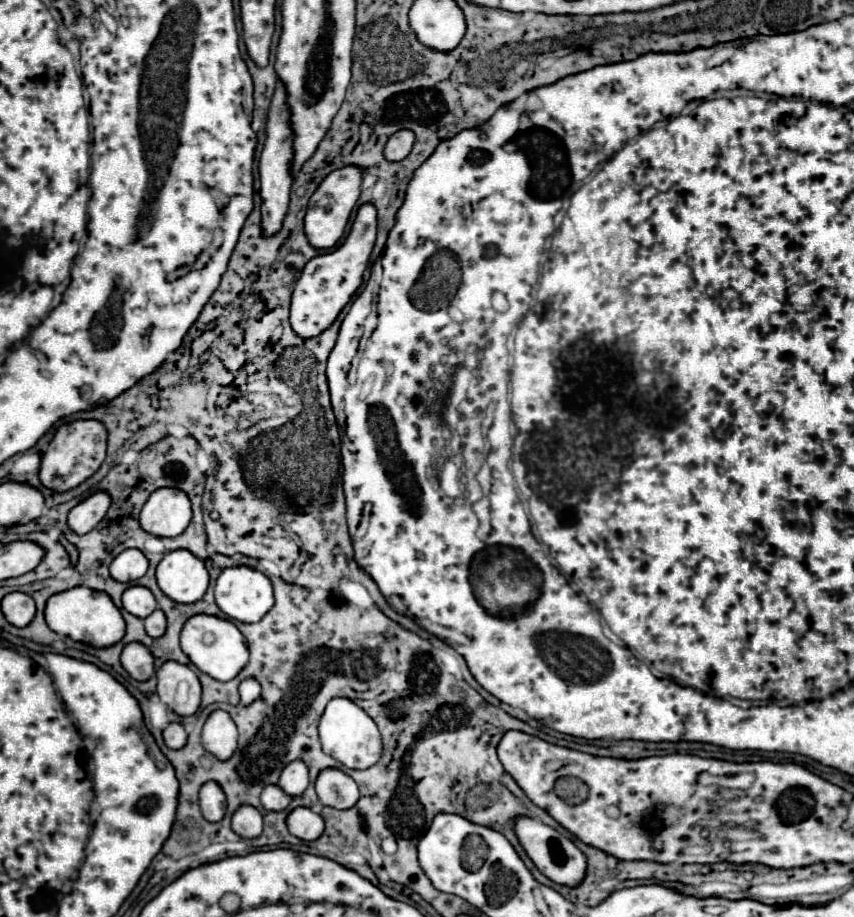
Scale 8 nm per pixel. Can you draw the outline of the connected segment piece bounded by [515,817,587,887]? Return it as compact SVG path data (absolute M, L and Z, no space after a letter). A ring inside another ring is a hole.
M519 817L515 825L517 825L517 837L519 837L523 849L527 851L531 861L537 865L537 869L545 877L549 877L553 883L567 885L567 887L581 885L581 881L585 879L585 871L587 871L587 857L573 845L571 839L567 839L559 831L555 831L549 825L535 821L531 817Z

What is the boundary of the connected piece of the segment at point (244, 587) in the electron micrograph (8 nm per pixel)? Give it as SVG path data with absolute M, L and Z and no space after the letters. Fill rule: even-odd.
M241 565L241 567L229 567L229 569L223 569L223 573L219 575L219 579L215 583L215 601L217 601L217 605L221 607L221 611L227 617L243 621L243 623L255 623L275 603L273 585L271 585L269 577L263 575L257 569L251 569L251 567L245 567L245 565Z

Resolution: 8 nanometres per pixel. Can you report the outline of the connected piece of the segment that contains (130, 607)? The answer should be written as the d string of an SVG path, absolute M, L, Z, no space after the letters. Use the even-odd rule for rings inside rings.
M133 585L133 587L125 589L125 593L123 593L123 609L133 613L135 617L143 619L157 609L157 601L149 589L145 589L141 585Z

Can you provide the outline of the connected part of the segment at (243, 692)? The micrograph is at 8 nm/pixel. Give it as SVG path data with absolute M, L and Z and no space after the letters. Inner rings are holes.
M247 677L247 679L241 681L239 695L241 695L241 703L243 705L253 703L259 697L259 693L261 693L261 685L259 685L259 681L255 677Z

